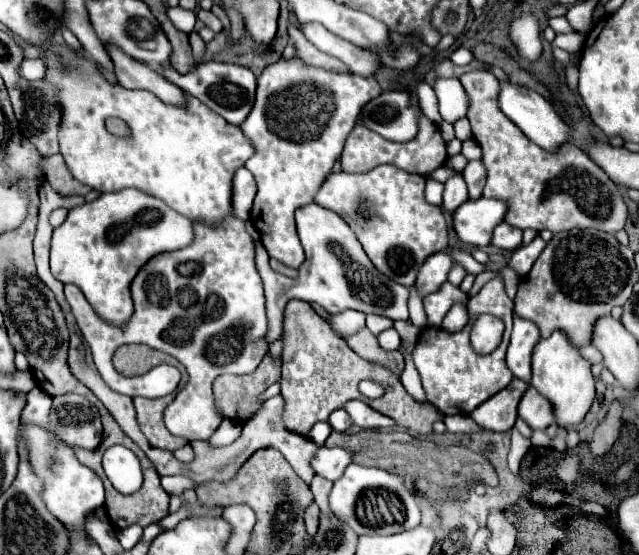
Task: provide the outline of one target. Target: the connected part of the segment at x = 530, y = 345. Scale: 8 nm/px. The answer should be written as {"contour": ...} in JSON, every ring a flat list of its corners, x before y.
{"contour":[[514,316,514,330,510,338,510,346,506,352,506,366,514,378,530,382,530,358,532,350,540,340,540,332,532,322,524,322]]}

